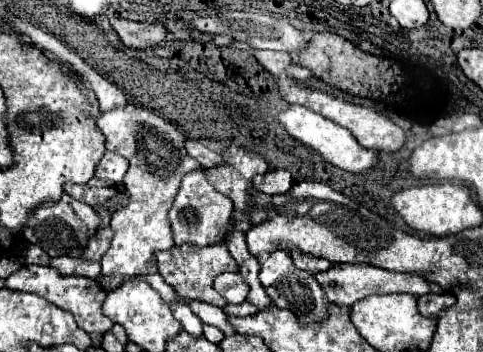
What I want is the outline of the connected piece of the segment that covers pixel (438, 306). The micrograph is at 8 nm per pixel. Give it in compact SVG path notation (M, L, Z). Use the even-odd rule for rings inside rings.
M436 293L436 295L430 295L430 297L428 295L418 297L418 309L420 309L420 313L426 313L426 315L436 315L450 305L454 305L452 293Z

